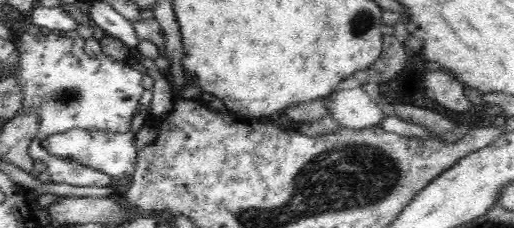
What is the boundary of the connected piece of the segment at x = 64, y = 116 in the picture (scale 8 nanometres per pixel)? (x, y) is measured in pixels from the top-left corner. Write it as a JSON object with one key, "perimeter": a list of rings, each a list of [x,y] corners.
{"perimeter":[[[29,32],[21,33],[19,35],[19,51],[18,59],[17,59],[17,68],[20,68],[20,76],[18,77],[19,84],[21,84],[22,89],[22,102],[21,109],[29,109],[29,105],[35,108],[35,111],[39,112],[39,129],[32,142],[30,143],[30,149],[28,154],[35,159],[39,159],[39,161],[44,161],[47,163],[46,173],[50,175],[50,179],[55,183],[67,183],[69,185],[77,185],[77,187],[107,187],[107,185],[111,185],[111,176],[105,173],[96,172],[94,169],[75,161],[69,157],[66,157],[61,153],[59,149],[59,144],[67,139],[73,138],[73,135],[76,133],[95,133],[99,132],[113,132],[113,133],[125,133],[129,132],[129,127],[132,123],[133,113],[135,113],[135,109],[137,109],[137,105],[139,105],[139,99],[143,95],[143,92],[146,91],[144,89],[144,73],[142,72],[139,66],[135,66],[133,69],[131,67],[125,67],[125,63],[121,63],[121,61],[113,61],[113,59],[109,59],[109,57],[95,57],[95,59],[91,59],[91,57],[87,57],[85,53],[83,53],[83,43],[85,43],[85,39],[79,37],[77,35],[77,39],[65,39],[65,37],[57,37],[57,35],[41,35],[41,37],[31,37]]]}

